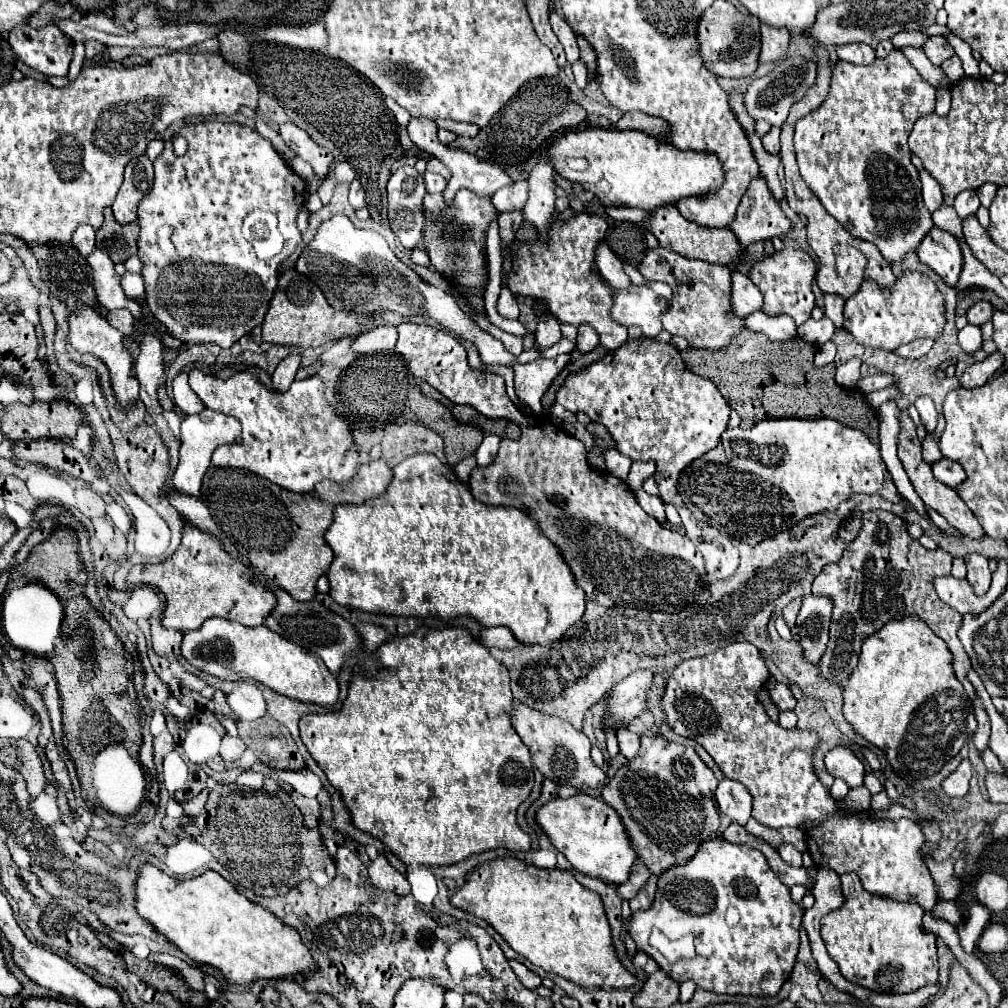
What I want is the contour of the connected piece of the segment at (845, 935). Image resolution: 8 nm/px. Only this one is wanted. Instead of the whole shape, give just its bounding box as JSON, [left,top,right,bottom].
[821,874,939,994]

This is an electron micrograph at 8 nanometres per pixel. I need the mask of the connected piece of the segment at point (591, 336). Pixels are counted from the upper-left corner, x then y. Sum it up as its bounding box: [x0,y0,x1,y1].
[577,324,599,352]

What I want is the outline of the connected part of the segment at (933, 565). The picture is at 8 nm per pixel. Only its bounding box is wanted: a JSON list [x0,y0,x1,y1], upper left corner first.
[813,510,975,698]

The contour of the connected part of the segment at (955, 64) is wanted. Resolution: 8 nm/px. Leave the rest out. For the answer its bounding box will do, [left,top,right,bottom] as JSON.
[943,56,965,82]

